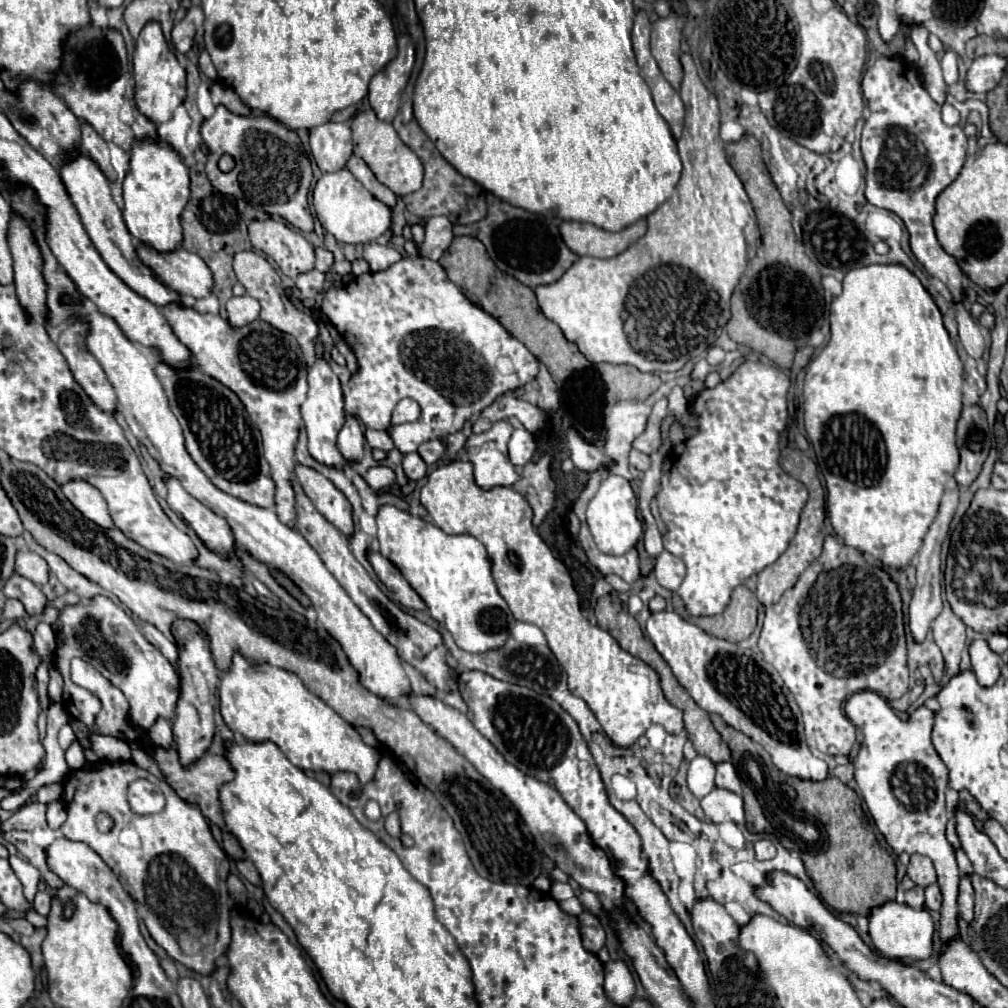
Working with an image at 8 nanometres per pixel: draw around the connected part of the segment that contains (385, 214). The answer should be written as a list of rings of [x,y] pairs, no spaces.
[[[346,168],[332,174],[322,174],[316,182],[312,198],[320,224],[338,242],[368,244],[390,230],[390,208],[386,208],[386,204],[382,204],[380,200],[374,200],[374,196],[370,196],[370,192],[366,192],[366,188],[362,188],[362,184],[358,184],[358,180],[354,180],[354,176]]]

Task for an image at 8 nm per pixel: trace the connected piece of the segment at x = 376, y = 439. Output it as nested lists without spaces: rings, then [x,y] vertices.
[[[366,430],[364,436],[366,436],[366,442],[372,448],[380,448],[380,450],[386,450],[386,452],[390,452],[390,450],[395,448],[390,436],[386,432],[382,432],[382,430]]]

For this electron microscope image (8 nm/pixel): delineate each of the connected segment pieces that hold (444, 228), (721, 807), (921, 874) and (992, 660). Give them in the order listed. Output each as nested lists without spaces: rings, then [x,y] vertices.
[[[434,216],[434,218],[426,220],[424,230],[426,230],[426,240],[420,248],[420,256],[438,260],[454,238],[452,224],[450,224],[450,220],[446,220],[446,216]]]
[[[714,788],[710,794],[706,794],[700,800],[700,806],[704,814],[714,822],[734,822],[734,824],[744,824],[744,806],[742,798],[736,796],[734,792],[726,792],[722,788]]]
[[[912,854],[910,856],[910,864],[908,864],[908,876],[922,888],[930,886],[936,882],[936,870],[934,870],[934,864],[928,856],[922,856],[922,854]]]
[[[974,640],[970,644],[970,658],[972,658],[972,670],[976,674],[976,680],[980,686],[994,686],[1000,676],[1002,660],[996,652],[992,652],[986,644],[986,640]]]

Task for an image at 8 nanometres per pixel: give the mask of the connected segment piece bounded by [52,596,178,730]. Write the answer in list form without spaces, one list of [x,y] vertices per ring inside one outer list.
[[[94,596],[88,604],[78,602],[62,608],[58,620],[52,624],[52,630],[56,636],[64,634],[64,642],[58,642],[56,646],[56,666],[64,678],[64,706],[78,720],[84,720],[88,726],[92,726],[94,716],[100,710],[92,706],[92,698],[96,700],[96,696],[70,680],[70,660],[74,656],[80,658],[80,650],[86,662],[90,662],[106,680],[122,690],[130,702],[132,724],[148,730],[160,716],[166,720],[174,718],[174,704],[178,702],[178,674],[174,666],[140,634],[126,612],[108,596]]]

